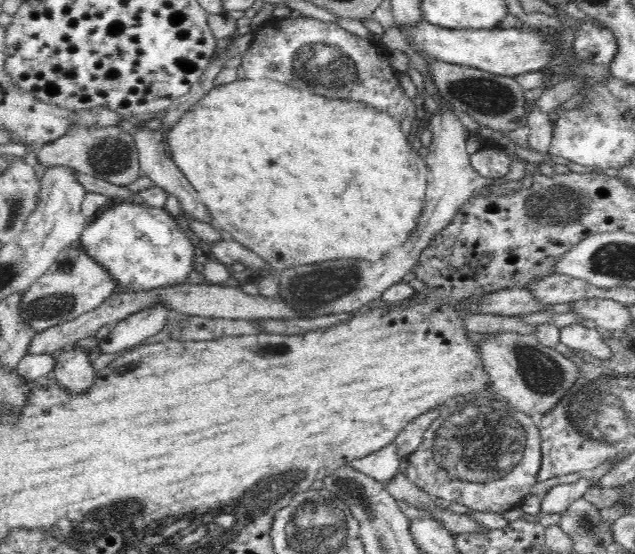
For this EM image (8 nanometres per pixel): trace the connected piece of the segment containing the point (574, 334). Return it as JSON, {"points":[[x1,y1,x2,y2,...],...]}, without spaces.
{"points":[[578,324,560,328,560,342,575,350,585,350,600,360,612,358,613,350,600,336,598,330]]}

